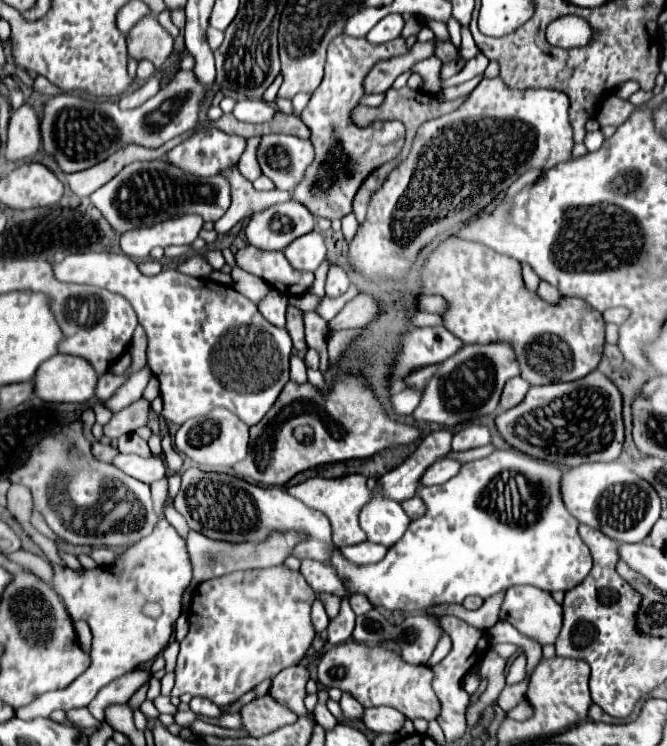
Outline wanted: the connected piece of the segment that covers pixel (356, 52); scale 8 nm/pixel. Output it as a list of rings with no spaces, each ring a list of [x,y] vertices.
[[[336,36],[328,46],[326,74],[312,100],[300,114],[302,122],[312,130],[312,144],[316,148],[316,158],[308,168],[304,180],[294,188],[292,198],[304,204],[314,216],[342,218],[352,212],[352,200],[364,178],[384,162],[392,160],[404,144],[404,126],[400,122],[374,122],[368,128],[356,128],[350,120],[350,110],[362,98],[362,82],[368,70],[392,56],[406,54],[402,38],[390,40],[386,44],[370,44],[366,38]]]

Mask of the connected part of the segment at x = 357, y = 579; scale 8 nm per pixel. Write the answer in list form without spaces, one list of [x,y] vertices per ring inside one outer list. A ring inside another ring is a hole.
[[[514,448],[496,450],[486,458],[462,464],[460,472],[448,482],[430,486],[430,488],[422,488],[418,496],[426,504],[426,514],[410,522],[406,536],[402,536],[402,540],[398,540],[398,544],[394,544],[388,550],[384,560],[376,564],[356,566],[356,564],[350,564],[350,560],[346,560],[338,548],[334,548],[334,552],[330,554],[330,566],[336,570],[348,594],[342,596],[340,614],[328,626],[328,642],[337,645],[350,638],[352,628],[354,628],[350,596],[360,594],[360,592],[366,592],[366,596],[369,596],[369,601],[374,606],[386,608],[390,612],[416,612],[416,610],[422,612],[428,606],[436,606],[436,604],[462,604],[464,598],[470,594],[488,598],[516,584],[532,584],[546,592],[556,592],[556,590],[566,592],[578,586],[592,568],[592,556],[590,556],[588,546],[578,536],[578,520],[570,516],[570,512],[560,500],[560,476],[562,476],[562,468],[558,468],[556,464],[526,456],[522,452],[516,452]],[[506,470],[520,472],[530,484],[540,488],[542,496],[548,498],[548,504],[538,510],[538,518],[532,524],[520,526],[520,524],[502,522],[496,508],[482,500],[482,492],[486,490],[490,480]]]

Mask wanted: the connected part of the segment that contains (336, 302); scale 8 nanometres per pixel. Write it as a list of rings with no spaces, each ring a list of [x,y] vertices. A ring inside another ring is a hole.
[[[350,286],[350,290],[346,292],[346,294],[342,294],[340,298],[328,298],[326,302],[322,302],[320,306],[318,306],[318,314],[322,316],[322,318],[326,318],[326,320],[332,320],[342,308],[344,308],[344,304],[348,302],[348,300],[352,300],[356,294],[360,294],[358,292],[358,288],[356,286]]]

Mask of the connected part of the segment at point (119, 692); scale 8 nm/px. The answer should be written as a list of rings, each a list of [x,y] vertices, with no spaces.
[[[134,670],[130,672],[130,676],[122,676],[122,680],[114,680],[114,684],[106,684],[106,688],[102,688],[102,692],[98,692],[98,696],[88,704],[90,714],[96,720],[104,720],[104,708],[112,706],[112,704],[126,704],[128,698],[144,684],[148,684],[148,680],[152,678],[150,672],[146,670]]]

